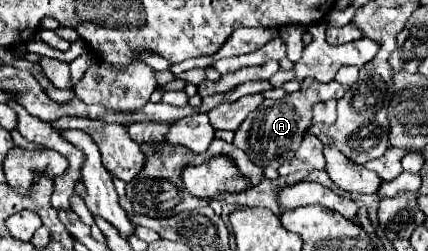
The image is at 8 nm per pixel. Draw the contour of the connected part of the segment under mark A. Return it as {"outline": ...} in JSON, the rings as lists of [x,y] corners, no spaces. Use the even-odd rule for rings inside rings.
{"outline":[[[303,79],[301,81],[301,89],[287,95],[285,99],[277,101],[277,103],[271,103],[271,107],[267,109],[267,105],[263,103],[261,107],[257,107],[255,111],[251,111],[247,115],[247,119],[239,125],[239,129],[235,131],[235,145],[239,149],[243,149],[251,161],[255,161],[255,165],[259,167],[273,167],[273,169],[279,169],[281,163],[289,161],[303,135],[305,135],[305,129],[309,127],[309,117],[311,117],[311,105],[319,103],[319,101],[329,101],[329,99],[341,99],[347,91],[347,85],[341,85],[337,81],[329,81],[329,83],[319,83],[319,81],[313,81],[313,79]]]}

